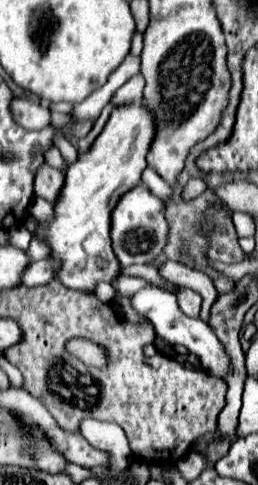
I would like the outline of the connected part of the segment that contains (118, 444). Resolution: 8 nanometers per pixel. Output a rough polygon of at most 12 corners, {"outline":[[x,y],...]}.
{"outline":[[82,419],[80,433],[126,469],[132,451],[120,425]]}

